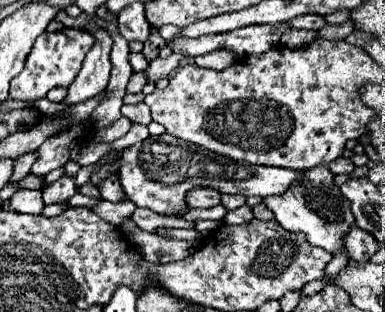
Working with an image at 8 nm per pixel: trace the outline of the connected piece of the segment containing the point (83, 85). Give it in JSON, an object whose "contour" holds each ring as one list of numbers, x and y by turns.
{"contour":[[96,29,90,33,94,35,94,45,84,59,76,81,68,87,68,95,66,95,68,105,96,97,108,85,108,77,110,77,110,69,112,69,112,65,110,65,112,39,106,33,106,29]]}

